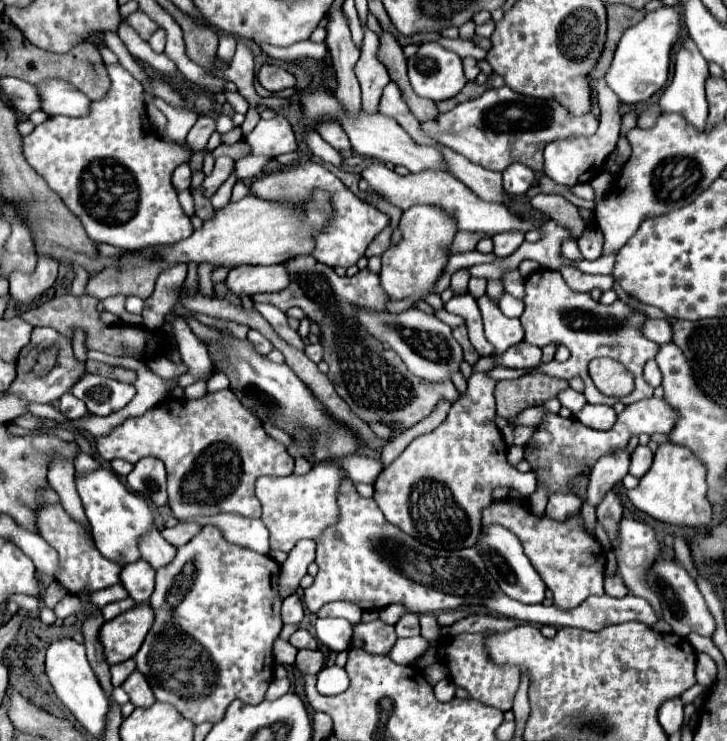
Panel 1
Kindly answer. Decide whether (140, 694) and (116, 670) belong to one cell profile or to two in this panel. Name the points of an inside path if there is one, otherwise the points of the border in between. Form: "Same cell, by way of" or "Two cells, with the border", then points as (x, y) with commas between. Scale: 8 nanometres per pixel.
Two cells, with the border (121, 687), (126, 678), (137, 669)

